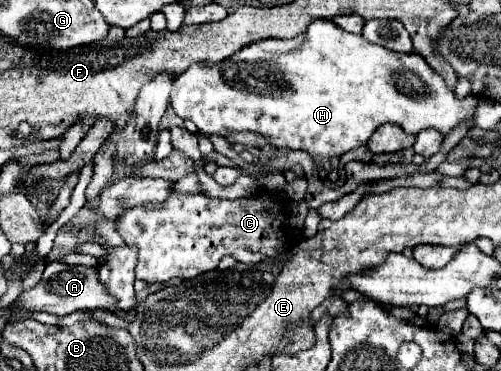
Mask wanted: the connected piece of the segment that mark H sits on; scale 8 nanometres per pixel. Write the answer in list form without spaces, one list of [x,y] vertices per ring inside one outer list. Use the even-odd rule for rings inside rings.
[[[313,21],[305,33],[301,33],[299,37],[293,39],[263,39],[257,41],[253,45],[247,45],[245,49],[237,51],[233,57],[227,57],[225,61],[221,61],[219,65],[205,65],[205,63],[193,63],[185,73],[181,73],[175,81],[173,81],[173,89],[171,89],[171,107],[173,111],[181,117],[181,119],[191,119],[197,129],[203,135],[223,135],[225,129],[235,129],[235,131],[253,131],[257,135],[263,135],[265,139],[269,139],[271,145],[275,145],[277,149],[301,149],[307,151],[315,161],[325,161],[325,159],[333,159],[333,157],[341,157],[343,153],[361,147],[369,141],[369,137],[373,135],[373,131],[385,123],[393,123],[397,127],[401,127],[405,133],[409,135],[417,135],[423,129],[435,129],[441,135],[447,135],[451,129],[455,129],[461,123],[469,123],[473,119],[473,111],[477,105],[477,97],[471,93],[465,99],[457,99],[453,89],[447,87],[447,83],[441,79],[441,75],[437,71],[433,71],[427,61],[417,55],[417,53],[397,53],[397,51],[389,51],[381,45],[369,43],[365,41],[361,35],[353,35],[353,33],[345,33],[341,27],[333,25],[333,21]]]

